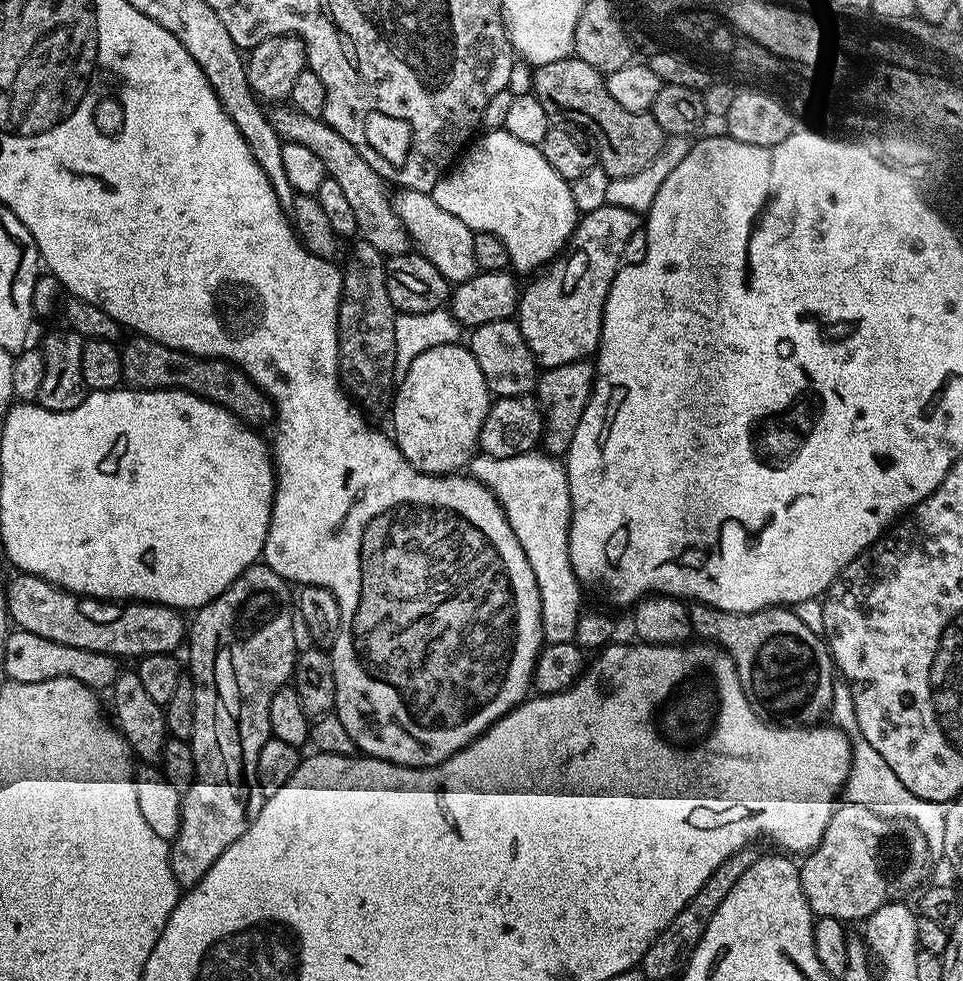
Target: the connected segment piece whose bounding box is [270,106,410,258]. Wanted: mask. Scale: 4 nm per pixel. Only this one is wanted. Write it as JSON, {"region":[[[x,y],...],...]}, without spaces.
{"region":[[[291,106],[273,108],[276,109],[271,109],[270,119],[281,141],[298,142],[301,146],[309,147],[314,154],[318,154],[318,158],[322,158],[325,173],[331,180],[338,182],[338,186],[342,186],[354,210],[354,219],[358,222],[356,231],[359,239],[370,242],[370,246],[374,246],[374,250],[386,258],[401,256],[403,252],[409,251],[410,237],[394,210],[392,196],[388,192],[389,185],[384,177],[372,169],[370,162],[366,162],[366,158],[362,158],[362,154],[358,154],[358,150],[350,146],[350,142],[346,142],[346,138],[342,138],[342,134],[338,134],[338,130],[334,130],[321,117],[302,114]]]}

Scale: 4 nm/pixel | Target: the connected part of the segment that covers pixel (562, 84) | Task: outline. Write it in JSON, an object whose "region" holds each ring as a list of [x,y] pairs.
{"region":[[[575,54],[566,60],[541,64],[533,72],[536,73],[532,76],[530,92],[542,104],[542,109],[549,118],[555,117],[555,112],[557,112],[560,115],[557,117],[563,118],[569,124],[576,124],[591,134],[592,139],[596,141],[599,167],[604,168],[611,179],[617,180],[638,174],[638,170],[650,166],[650,162],[654,162],[654,158],[658,158],[658,154],[664,149],[666,143],[664,131],[662,126],[658,126],[658,122],[654,122],[651,111],[625,110],[618,102],[614,102],[614,98],[610,98],[605,73],[594,70],[594,66],[582,62]]]}

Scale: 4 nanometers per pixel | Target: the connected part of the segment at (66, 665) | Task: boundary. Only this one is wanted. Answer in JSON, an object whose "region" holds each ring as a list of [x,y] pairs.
{"region":[[[19,630],[9,631],[6,650],[2,653],[4,672],[11,682],[46,682],[50,678],[74,678],[93,690],[111,689],[112,683],[120,675],[117,657],[101,652],[78,650],[78,646],[62,646],[62,642],[50,642],[50,638],[38,638]]]}

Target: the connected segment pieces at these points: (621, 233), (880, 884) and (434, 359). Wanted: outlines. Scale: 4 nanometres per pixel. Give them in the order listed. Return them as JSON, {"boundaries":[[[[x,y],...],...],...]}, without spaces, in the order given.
{"boundaries":[[[[604,204],[598,210],[585,212],[577,219],[576,229],[572,239],[568,241],[566,251],[557,256],[543,271],[529,279],[533,280],[523,289],[518,309],[518,323],[522,330],[522,338],[526,338],[526,346],[530,346],[536,363],[541,369],[566,366],[566,362],[588,360],[600,347],[604,307],[606,298],[610,294],[610,286],[622,267],[620,255],[627,250],[632,235],[639,228],[641,231],[641,213],[622,210],[622,206]]],[[[845,799],[837,803],[832,811],[830,822],[816,849],[807,853],[803,857],[804,864],[802,860],[799,865],[800,891],[806,894],[806,902],[817,917],[829,916],[845,922],[863,922],[884,904],[899,901],[907,892],[915,893],[925,883],[923,880],[928,872],[928,851],[928,839],[922,830],[918,830],[913,820],[904,816],[883,816],[874,808]]],[[[463,343],[434,346],[434,350],[426,350],[426,354],[418,354],[414,362],[410,362],[410,370],[402,373],[398,387],[392,397],[390,421],[391,435],[400,448],[400,452],[419,472],[431,476],[447,476],[461,471],[460,468],[471,461],[480,443],[482,422],[486,422],[490,393],[486,386],[486,378],[482,378],[482,370],[478,370],[478,362],[474,362],[474,354]]]]}

